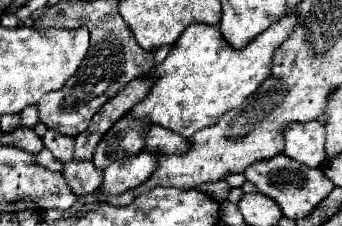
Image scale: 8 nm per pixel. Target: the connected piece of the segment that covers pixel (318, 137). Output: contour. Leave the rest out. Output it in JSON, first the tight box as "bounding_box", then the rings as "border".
{"bounding_box":[285,120,325,168],"border":[[[319,120],[307,124],[291,124],[285,132],[285,156],[309,168],[325,164],[325,126]]]}

